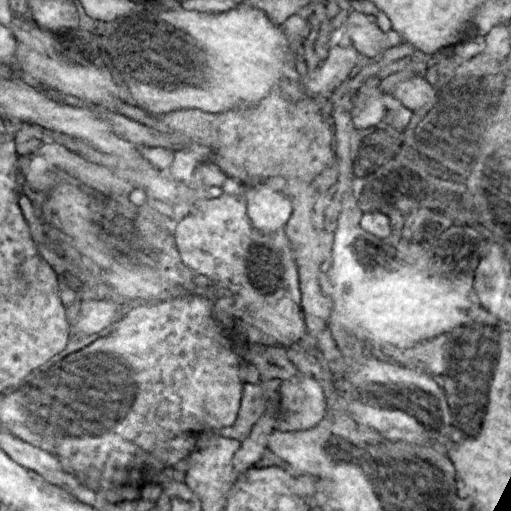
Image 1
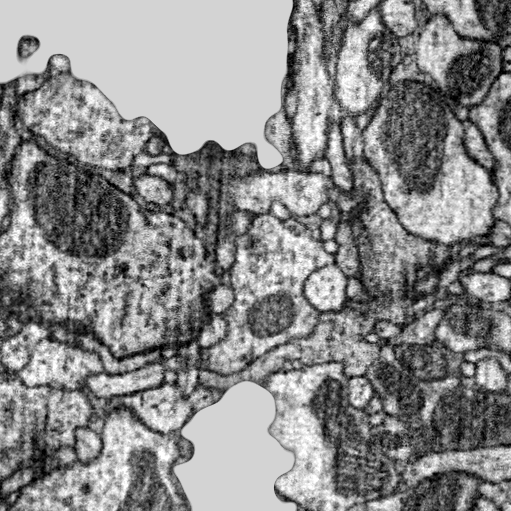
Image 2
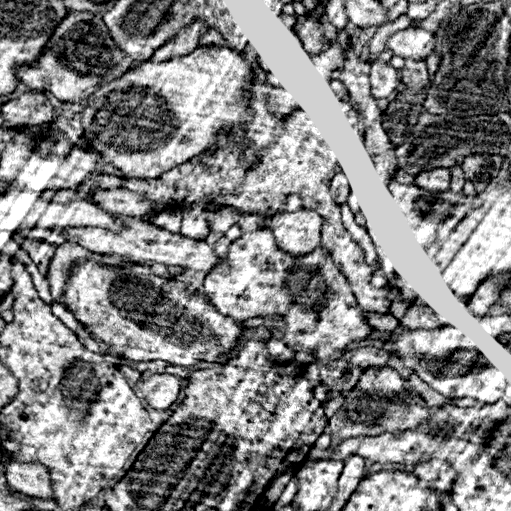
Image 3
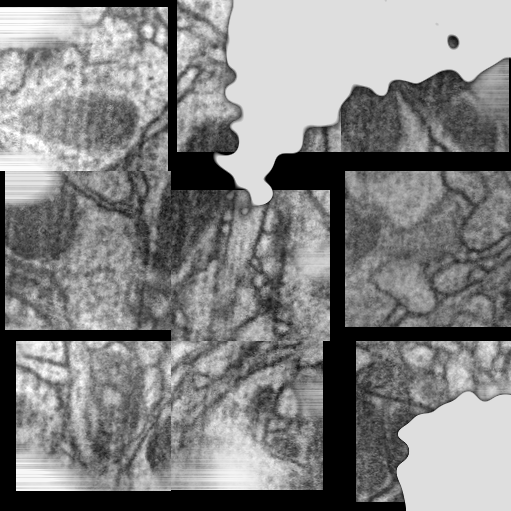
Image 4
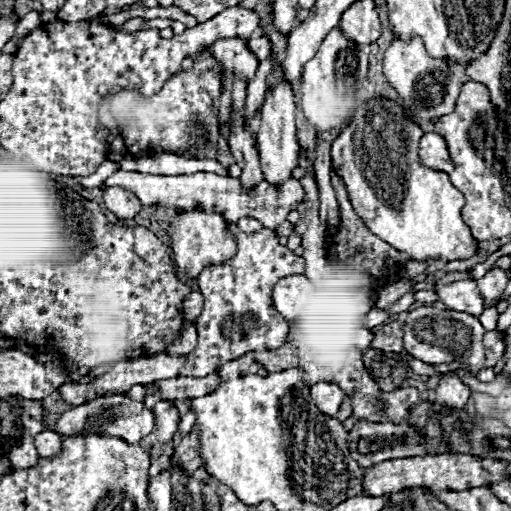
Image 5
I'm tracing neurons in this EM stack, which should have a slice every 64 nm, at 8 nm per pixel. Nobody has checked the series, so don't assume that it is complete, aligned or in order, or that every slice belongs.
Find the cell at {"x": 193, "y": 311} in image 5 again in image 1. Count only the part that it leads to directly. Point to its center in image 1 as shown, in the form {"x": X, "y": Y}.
{"x": 223, "y": 308}

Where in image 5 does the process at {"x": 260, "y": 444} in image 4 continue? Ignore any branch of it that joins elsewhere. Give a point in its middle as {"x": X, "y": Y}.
{"x": 263, "y": 436}

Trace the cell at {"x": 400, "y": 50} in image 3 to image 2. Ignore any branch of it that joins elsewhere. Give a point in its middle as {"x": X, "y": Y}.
{"x": 489, "y": 376}

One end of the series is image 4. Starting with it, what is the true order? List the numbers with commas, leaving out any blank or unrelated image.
4, 3, 1, 2, 5

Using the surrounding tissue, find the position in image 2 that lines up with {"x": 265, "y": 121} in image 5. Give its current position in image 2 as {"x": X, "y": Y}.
{"x": 300, "y": 114}

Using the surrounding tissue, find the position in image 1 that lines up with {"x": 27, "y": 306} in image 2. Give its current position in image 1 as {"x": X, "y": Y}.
{"x": 149, "y": 480}

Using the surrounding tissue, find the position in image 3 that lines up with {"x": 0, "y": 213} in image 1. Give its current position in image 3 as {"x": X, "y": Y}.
{"x": 38, "y": 325}

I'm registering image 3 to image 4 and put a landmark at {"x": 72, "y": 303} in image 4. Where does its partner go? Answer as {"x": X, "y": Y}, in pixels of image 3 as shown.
{"x": 276, "y": 438}

